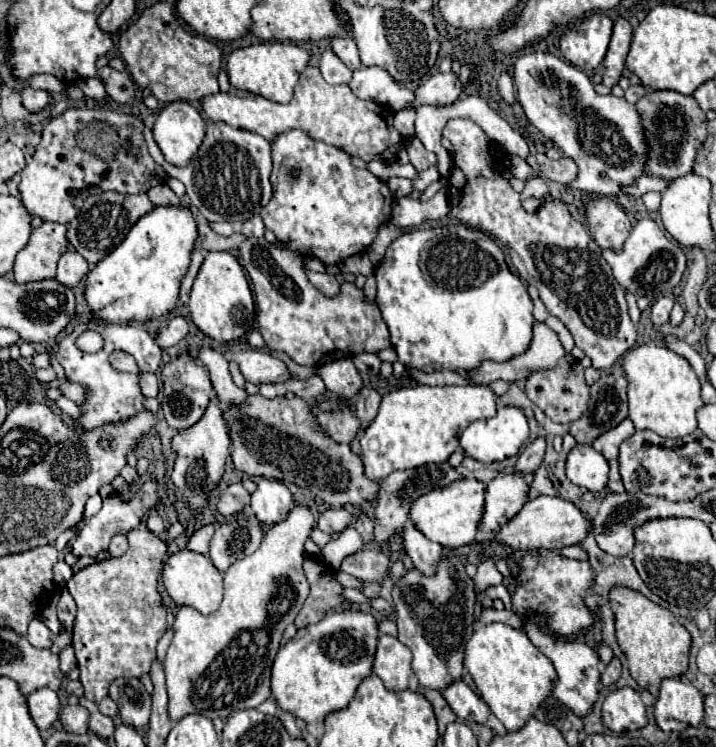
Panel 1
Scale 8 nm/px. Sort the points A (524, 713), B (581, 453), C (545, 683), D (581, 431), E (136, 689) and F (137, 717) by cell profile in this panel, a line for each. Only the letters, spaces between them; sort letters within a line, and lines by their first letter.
A C
B
D
E F

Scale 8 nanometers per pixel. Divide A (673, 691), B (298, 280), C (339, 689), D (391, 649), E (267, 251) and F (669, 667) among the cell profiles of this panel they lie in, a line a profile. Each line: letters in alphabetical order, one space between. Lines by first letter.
A
B E
C
D
F

